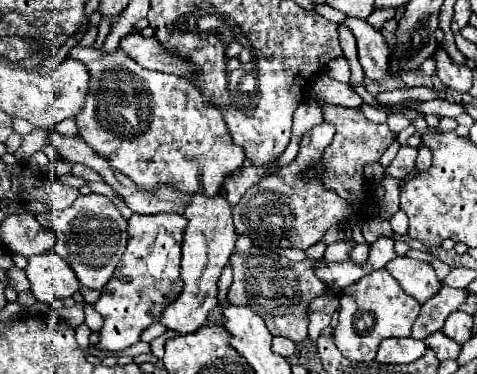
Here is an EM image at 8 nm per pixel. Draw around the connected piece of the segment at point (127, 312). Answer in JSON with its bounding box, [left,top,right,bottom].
[94,212,186,352]

